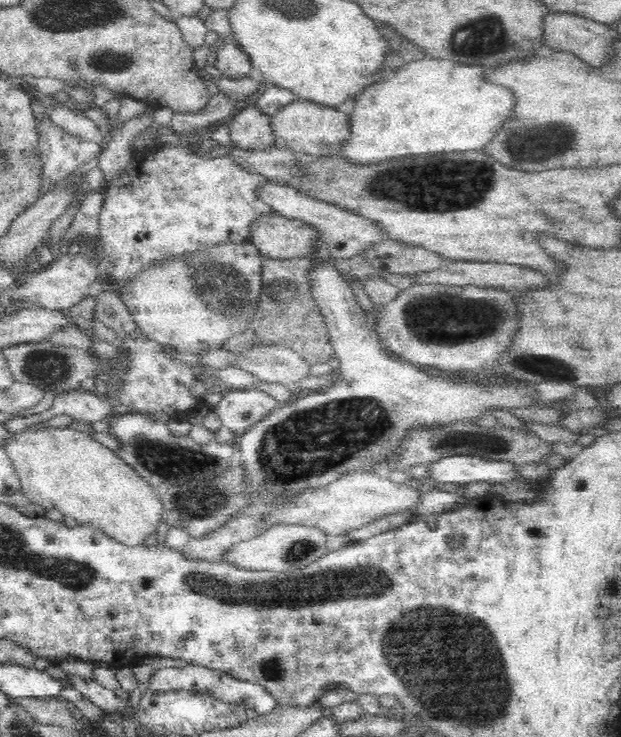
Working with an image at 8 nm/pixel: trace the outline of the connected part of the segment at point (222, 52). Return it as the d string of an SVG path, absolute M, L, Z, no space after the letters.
M222 41L217 47L217 61L214 72L217 75L226 76L228 78L248 78L250 71L253 69L251 60L233 41Z

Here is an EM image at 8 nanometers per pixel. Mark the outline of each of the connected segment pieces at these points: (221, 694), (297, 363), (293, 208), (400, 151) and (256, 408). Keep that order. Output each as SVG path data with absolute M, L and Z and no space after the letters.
M188 663L183 668L165 667L158 670L151 678L149 688L149 691L154 692L170 692L175 690L205 692L207 695L213 695L215 699L221 699L225 703L242 703L246 709L250 708L260 715L271 713L278 705L274 697L259 684L234 678L222 670L210 669L192 663Z
M258 345L244 351L237 362L242 368L263 382L279 382L298 390L303 380L312 377L310 364L291 348Z
M271 181L270 184L264 186L262 197L265 202L275 208L275 212L278 215L303 220L317 228L322 244L325 247L325 252L330 258L353 258L373 247L384 238L379 226L374 221L360 217L350 210L342 210L339 206L332 206L330 203L310 198L310 195L303 195L301 192L294 190L294 187L282 186Z
M413 60L410 66L406 66L406 70L400 70L398 74L394 73L389 79L380 78L377 83L371 87L367 87L362 94L354 98L354 112L348 116L348 138L343 142L343 156L358 166L370 165L373 163L388 162L390 159L397 159L424 154L442 154L442 152L466 152L466 150L484 150L486 142L490 142L490 138L494 138L494 130L498 130L498 126L502 126L502 122L506 122L506 118L510 118L510 114L514 114L514 98L510 98L510 90L506 90L504 86L496 86L492 82L484 82L482 78L482 68L480 66L462 66L450 60Z
M252 387L224 393L218 406L211 410L219 414L223 426L243 435L281 405L283 404L276 397L272 397L259 387Z

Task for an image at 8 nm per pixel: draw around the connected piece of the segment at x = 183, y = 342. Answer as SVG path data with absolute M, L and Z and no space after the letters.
M228 243L204 249L190 260L154 265L143 270L132 282L126 283L118 293L134 317L135 324L150 340L168 345L178 353L203 355L208 351L225 349L223 346L231 338L243 335L248 330L263 293L263 264L264 258L252 243Z

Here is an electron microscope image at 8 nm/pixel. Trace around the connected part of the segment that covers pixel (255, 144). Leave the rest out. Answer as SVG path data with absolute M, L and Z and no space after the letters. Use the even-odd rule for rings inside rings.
M247 106L229 124L230 136L236 147L244 150L264 150L275 144L270 115L258 106Z

